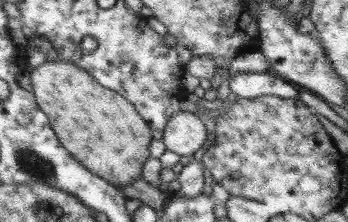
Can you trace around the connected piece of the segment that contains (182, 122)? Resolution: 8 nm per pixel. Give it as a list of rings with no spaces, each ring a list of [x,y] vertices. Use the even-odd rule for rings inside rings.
[[[180,111],[168,122],[161,140],[168,151],[179,156],[192,155],[206,141],[206,129],[196,115]]]

